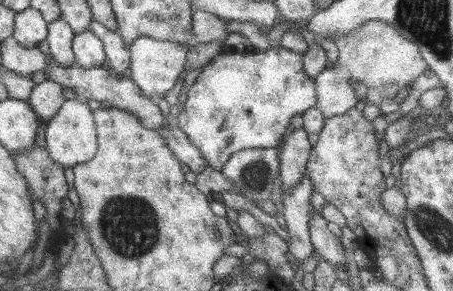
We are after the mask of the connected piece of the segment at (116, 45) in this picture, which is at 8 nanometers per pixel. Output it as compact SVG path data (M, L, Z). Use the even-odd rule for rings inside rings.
M96 20L91 21L88 30L102 40L110 70L120 75L126 72L131 65L131 58L127 44L121 39L120 34Z

